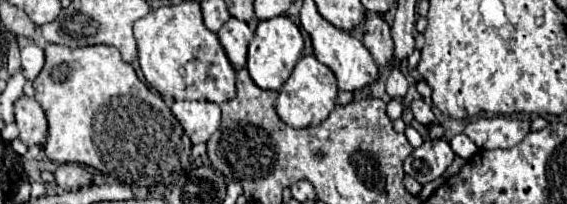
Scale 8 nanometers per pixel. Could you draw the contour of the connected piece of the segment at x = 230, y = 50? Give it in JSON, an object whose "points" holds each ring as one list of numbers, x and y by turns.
{"points":[[231,17,217,35,219,35,219,41,221,41,233,69,241,71,247,63,247,45,253,37,253,31,247,27,245,21]]}

